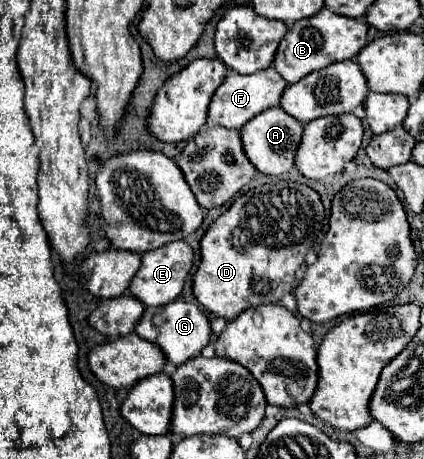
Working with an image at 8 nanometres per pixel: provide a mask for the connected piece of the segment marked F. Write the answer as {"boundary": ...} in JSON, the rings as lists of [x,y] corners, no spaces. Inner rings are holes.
{"boundary":[[[274,67],[264,69],[262,73],[252,73],[252,75],[240,75],[230,69],[226,83],[222,83],[216,89],[214,103],[208,109],[208,121],[220,127],[228,127],[228,129],[242,129],[258,113],[280,105],[286,85],[288,85],[286,79],[280,77],[280,73]]]}

